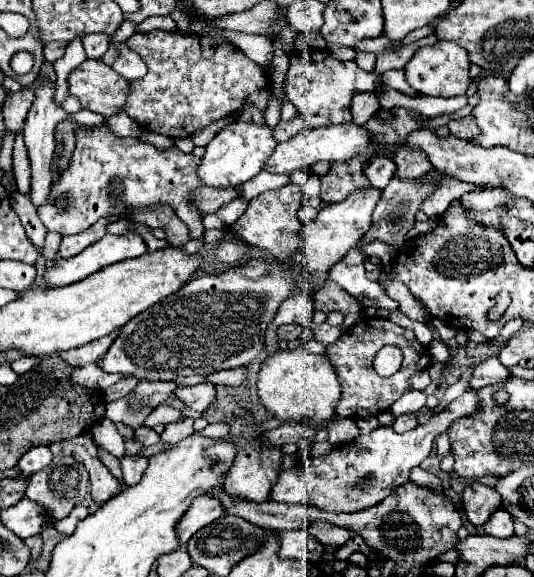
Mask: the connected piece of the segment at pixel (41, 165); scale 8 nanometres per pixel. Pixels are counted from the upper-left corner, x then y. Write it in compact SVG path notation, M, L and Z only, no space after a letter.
M35 80L33 84L33 90L35 90L35 99L33 100L33 106L27 114L27 122L25 122L25 130L23 130L23 136L25 136L25 148L27 148L27 156L29 156L29 162L31 162L31 202L35 208L43 206L47 202L47 196L51 192L51 184L53 184L53 174L51 174L51 162L53 162L53 156L55 156L55 146L53 146L53 130L57 126L57 122L61 120L69 119L77 122L81 125L95 126L104 122L105 118L95 112L87 109L82 109L75 114L67 114L57 102L55 102L55 82L49 82L49 80Z

